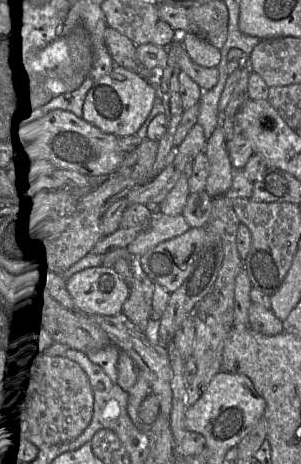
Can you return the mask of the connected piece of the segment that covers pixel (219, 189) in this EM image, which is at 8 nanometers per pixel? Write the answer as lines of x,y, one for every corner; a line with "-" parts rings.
219,122
210,138
206,141
205,152
209,161
209,175
206,181
205,191
212,198
217,198
229,194
234,171
241,169
235,169
231,164
231,159
226,149
224,131
222,125
220,125

